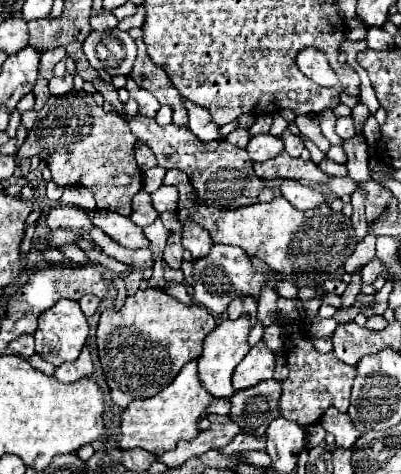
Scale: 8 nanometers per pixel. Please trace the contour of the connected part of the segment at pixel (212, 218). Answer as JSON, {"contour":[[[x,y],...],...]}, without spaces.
{"contour":[[[169,170],[165,174],[163,184],[171,184],[179,190],[177,218],[181,224],[193,220],[211,234],[215,244],[239,246],[247,252],[247,256],[263,260],[271,270],[285,276],[301,272],[333,274],[343,266],[345,258],[357,246],[351,220],[345,218],[341,212],[333,212],[329,206],[301,212],[293,208],[283,196],[279,196],[271,202],[261,202],[255,206],[243,206],[235,210],[221,210],[203,204],[197,208],[193,202],[193,186],[187,174],[183,174],[181,170]]]}

